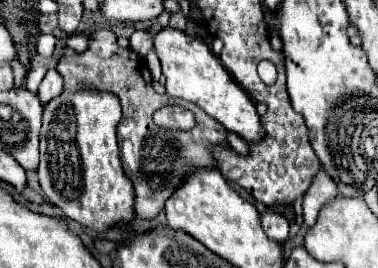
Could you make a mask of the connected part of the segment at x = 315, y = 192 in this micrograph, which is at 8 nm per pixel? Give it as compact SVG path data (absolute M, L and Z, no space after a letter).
M319 171L319 175L313 179L309 191L305 193L303 199L303 217L305 223L311 227L317 221L319 209L331 203L337 197L337 185L327 177L325 171Z

